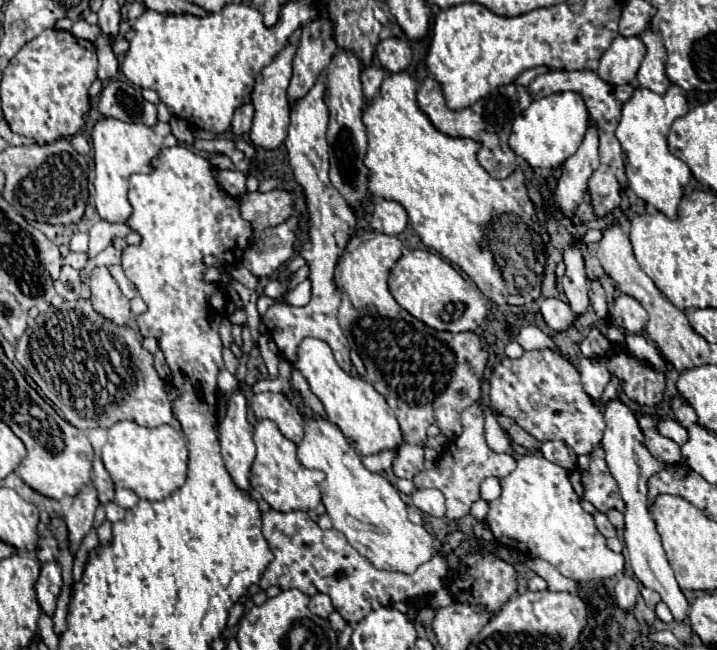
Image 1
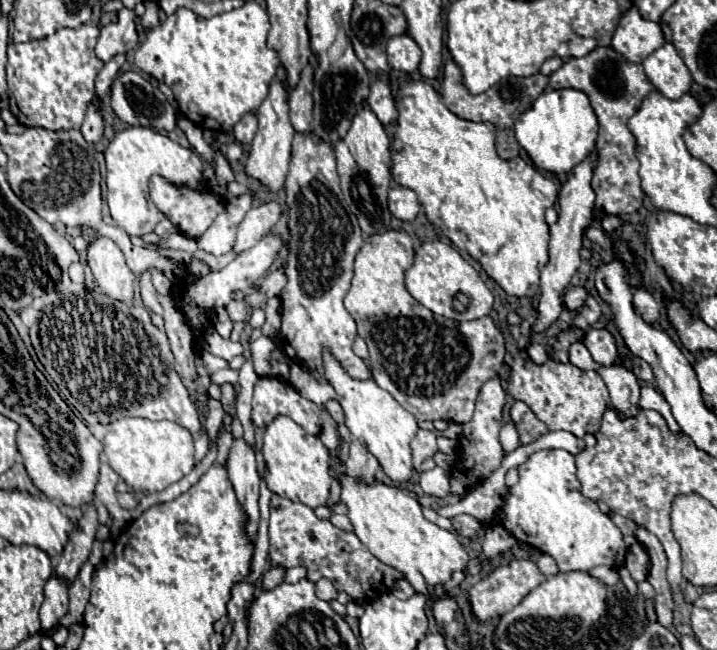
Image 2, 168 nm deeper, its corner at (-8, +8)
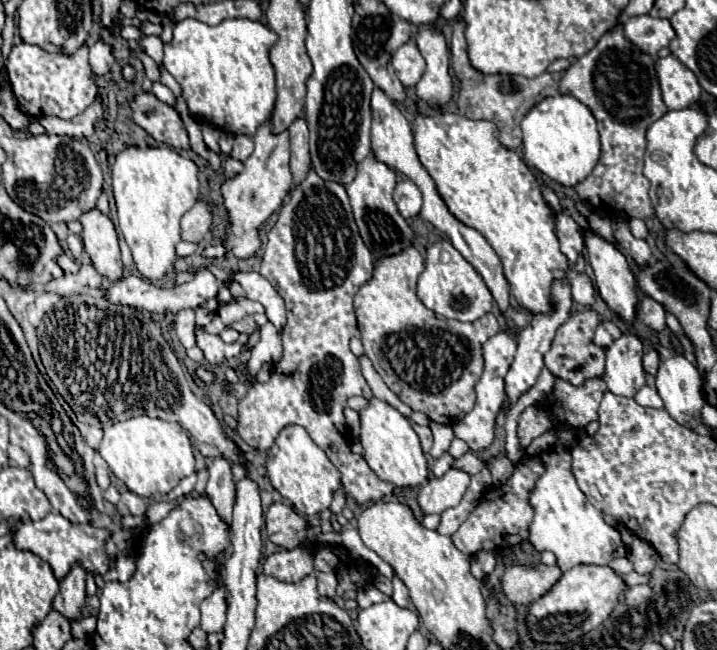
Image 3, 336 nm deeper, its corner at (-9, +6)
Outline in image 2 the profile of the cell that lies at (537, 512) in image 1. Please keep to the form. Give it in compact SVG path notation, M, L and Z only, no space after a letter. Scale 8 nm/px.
M541 450L529 456L527 464L519 468L519 482L509 488L503 512L503 526L521 542L535 546L537 550L555 558L559 572L573 572L573 570L591 570L595 566L611 566L617 568L625 562L627 546L619 528L611 522L607 514L603 514L597 504L581 494L581 484L575 476L575 458L567 450Z

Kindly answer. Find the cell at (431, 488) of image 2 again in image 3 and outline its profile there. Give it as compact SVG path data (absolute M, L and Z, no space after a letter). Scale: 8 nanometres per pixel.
M444 452L444 454L432 464L432 472L434 472L434 476L442 476L446 470L450 470L452 464L454 464L454 458L452 458L448 452Z

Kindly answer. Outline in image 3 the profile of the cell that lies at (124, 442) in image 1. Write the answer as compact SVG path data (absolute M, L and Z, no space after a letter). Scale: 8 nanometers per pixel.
M138 416L112 424L104 430L98 452L106 460L114 476L122 480L130 492L146 498L168 494L182 478L194 472L194 450L188 434L178 422L166 422L160 418Z

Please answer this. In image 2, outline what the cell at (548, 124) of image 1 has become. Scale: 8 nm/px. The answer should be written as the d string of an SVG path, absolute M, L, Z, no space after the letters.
M547 88L515 122L515 138L527 150L533 165L555 174L573 170L595 148L597 130L599 122L587 94L575 88Z

